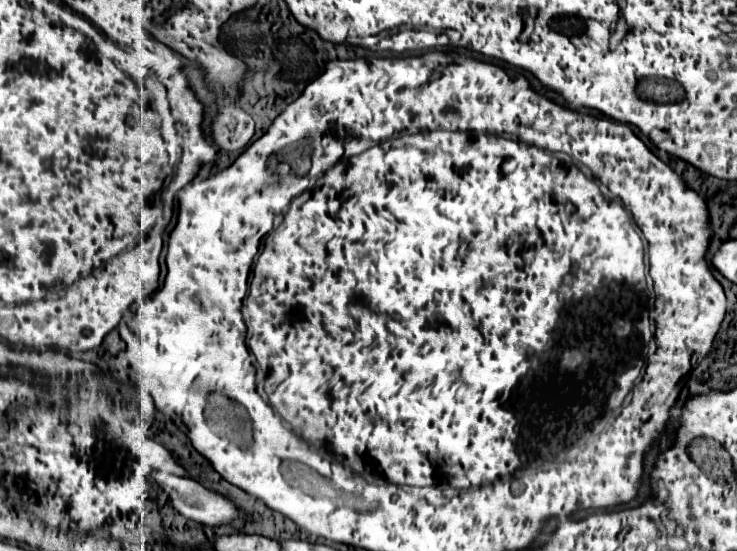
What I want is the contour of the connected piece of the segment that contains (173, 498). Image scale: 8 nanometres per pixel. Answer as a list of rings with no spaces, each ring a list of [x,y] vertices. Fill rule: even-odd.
[[[152,470],[150,476],[168,494],[172,506],[190,520],[216,526],[220,522],[232,522],[234,518],[244,516],[244,512],[236,510],[236,506],[232,506],[232,502],[224,496],[210,492],[192,478],[174,476],[162,470]]]

